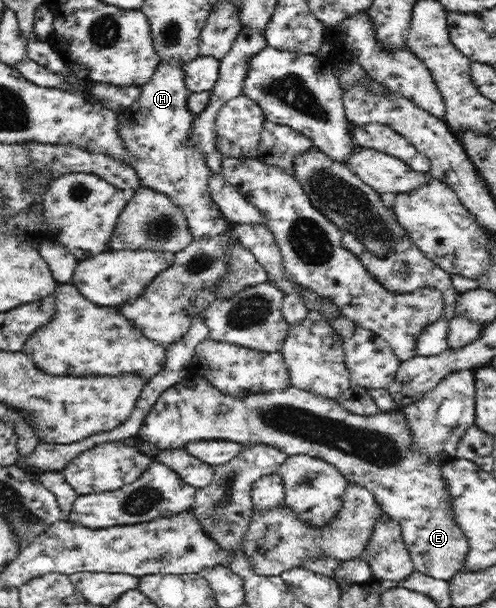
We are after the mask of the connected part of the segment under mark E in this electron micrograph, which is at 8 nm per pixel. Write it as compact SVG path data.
M193 361L185 369L186 374L184 378L178 384L164 391L155 402L155 405L151 408L151 411L147 413L147 417L143 420L143 425L139 429L137 437L149 446L152 446L156 450L159 449L178 449L186 447L191 442L200 440L230 440L235 441L243 445L245 448L253 447L257 444L271 447L273 450L279 450L287 456L293 456L301 454L321 457L321 459L327 461L331 465L335 465L335 468L346 478L347 481L354 481L357 485L365 487L371 491L371 494L375 497L377 504L380 505L380 509L389 514L395 521L399 522L402 540L405 547L409 552L410 560L414 566L414 570L419 571L431 577L432 579L443 580L449 582L458 572L465 569L467 563L466 559L469 555L470 543L469 538L465 535L463 528L456 520L455 512L453 512L453 500L451 500L451 492L449 492L449 486L447 480L443 478L443 467L446 463L441 458L441 453L437 458L431 458L429 453L425 450L421 450L417 444L415 444L415 435L413 430L407 421L407 416L403 409L389 410L376 413L375 415L355 415L339 405L333 398L325 397L317 393L313 393L309 390L299 389L293 385L283 387L283 389L271 389L271 391L251 391L241 393L223 393L223 390L215 387L210 381L207 381L201 373L199 373L199 365Z

